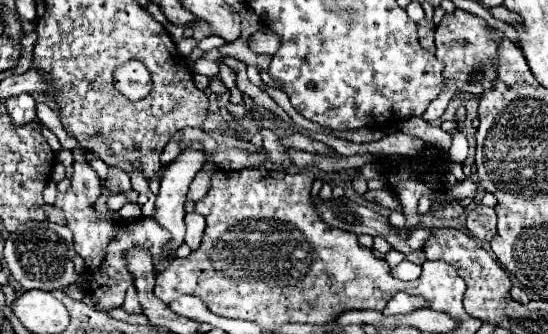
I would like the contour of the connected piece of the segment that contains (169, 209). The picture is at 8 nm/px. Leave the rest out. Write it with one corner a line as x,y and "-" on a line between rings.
190,141
190,145
186,149
182,149
182,153
170,163
166,165
166,171
164,171
164,177
160,181
160,193
158,193
158,199
156,199
156,215
154,219
172,233
172,241
168,243
166,247
166,253
168,251
176,251
178,245
184,241
184,203
186,203
186,193
188,193
188,187
192,183
192,179
196,177
196,173
204,167
204,163
208,161
208,155
202,147
200,141

